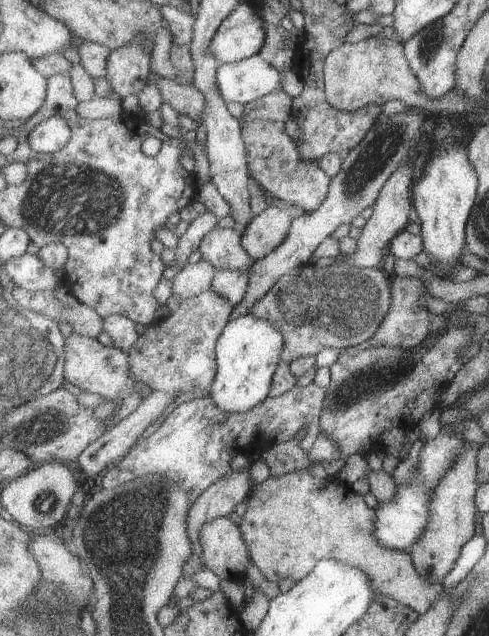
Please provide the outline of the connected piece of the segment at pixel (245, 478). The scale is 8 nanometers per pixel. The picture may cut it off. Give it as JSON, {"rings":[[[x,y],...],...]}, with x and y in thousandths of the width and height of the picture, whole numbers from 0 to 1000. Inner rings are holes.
{"rings":[[[476,741],[476,745],[468,745],[464,752],[452,752],[442,763],[431,764],[427,770],[407,780],[407,783],[393,791],[393,797],[384,805],[382,827],[387,846],[393,846],[395,871],[393,876],[378,885],[376,909],[384,909],[389,904],[403,901],[409,895],[421,893],[417,881],[417,860],[411,855],[411,833],[417,832],[419,824],[444,818],[444,814],[470,813],[481,802],[485,792],[493,792],[499,786],[507,785],[513,775],[513,744],[509,742],[485,742]]]}

